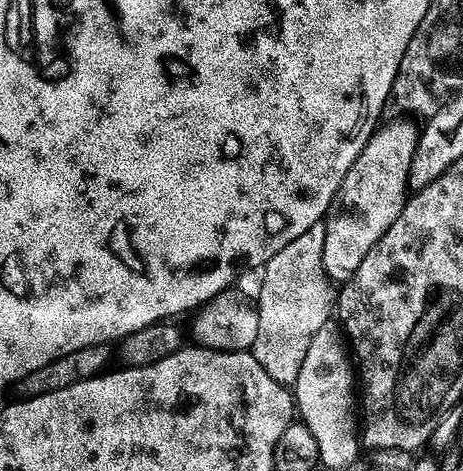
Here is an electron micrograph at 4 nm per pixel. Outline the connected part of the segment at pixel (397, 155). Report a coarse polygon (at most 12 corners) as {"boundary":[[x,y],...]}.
{"boundary":[[411,120],[376,127],[325,217],[323,265],[346,282],[407,202]]}

